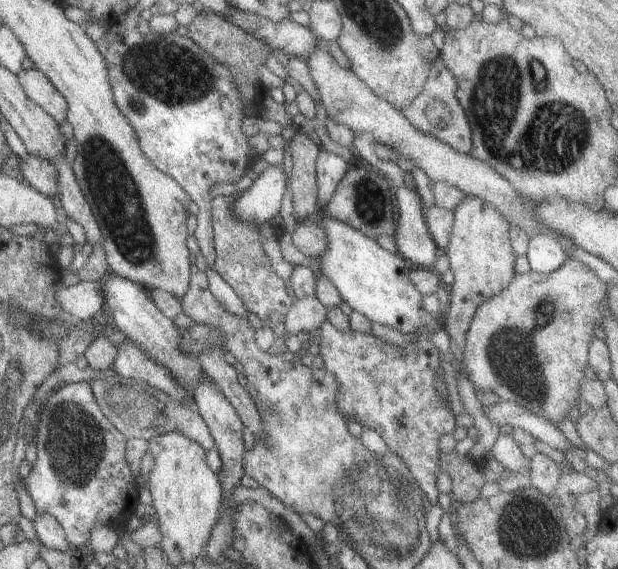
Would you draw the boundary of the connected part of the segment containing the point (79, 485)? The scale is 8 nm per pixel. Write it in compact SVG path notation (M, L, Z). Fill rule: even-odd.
M65 383L43 399L37 409L37 425L33 427L31 441L35 443L35 457L31 461L29 475L19 481L19 487L23 487L29 495L37 515L49 515L59 523L73 553L79 553L85 545L89 545L89 537L95 527L119 531L127 525L131 515L135 515L139 487L125 461L127 439L103 417L87 383Z

